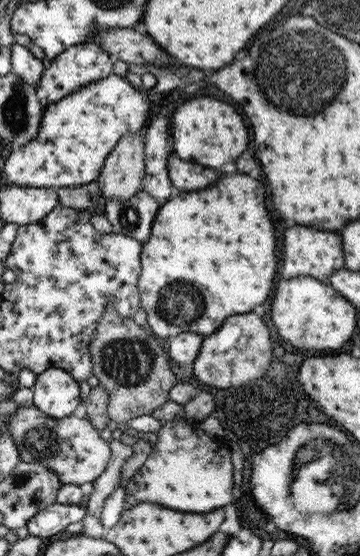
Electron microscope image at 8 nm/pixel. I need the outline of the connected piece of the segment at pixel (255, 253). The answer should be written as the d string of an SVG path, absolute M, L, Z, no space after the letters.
M222 175L212 187L204 189L204 191L190 191L190 193L182 193L178 197L169 197L169 199L159 207L158 212L154 215L152 225L150 227L150 235L148 239L141 244L140 251L140 276L137 280L136 288L140 298L139 307L142 307L146 314L146 321L150 327L150 331L158 337L159 340L165 341L172 336L184 332L200 333L200 335L208 335L212 331L216 331L220 327L220 323L236 313L248 313L252 311L256 305L260 305L272 287L272 279L276 275L278 269L278 239L274 233L274 227L268 219L268 211L264 207L264 193L266 189L262 187L262 183L258 183L256 179L248 177L248 175Z

